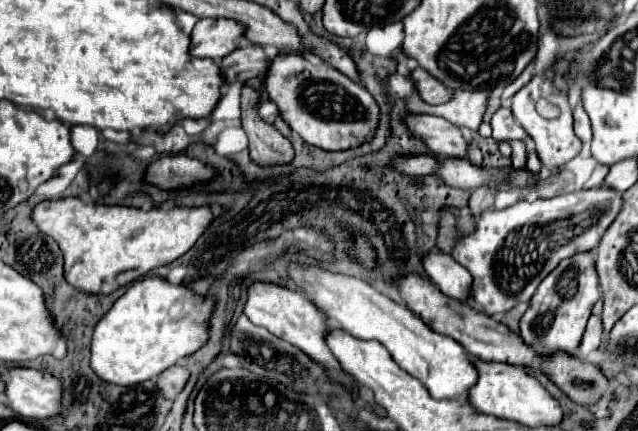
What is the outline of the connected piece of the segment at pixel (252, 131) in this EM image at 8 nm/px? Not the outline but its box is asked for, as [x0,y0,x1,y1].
[242,86,294,166]

